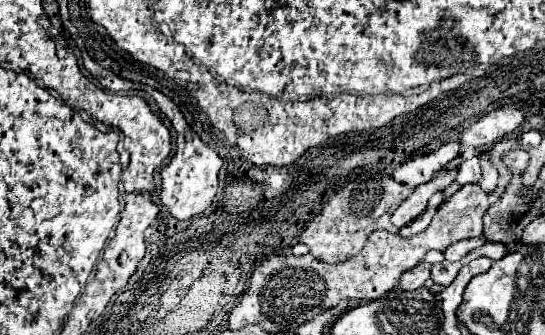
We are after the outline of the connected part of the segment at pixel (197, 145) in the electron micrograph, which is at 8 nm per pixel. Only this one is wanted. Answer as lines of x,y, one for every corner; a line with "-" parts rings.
150,87
150,95
154,97
156,105
160,107
160,111
165,115
166,119
172,123
172,127
176,129
178,133
178,139
176,139
176,145
178,145
178,155
174,155
174,159
170,161
170,165
166,165
162,169
162,191
160,191
160,203
166,205
170,209
170,213
176,217
176,219
190,219
194,215
200,215
204,213
214,195
216,195
216,189
218,189
218,171
222,167
222,159
220,155
210,149
196,133
186,133
186,119
184,115
180,113
178,105
166,97
164,93
160,93
158,89

